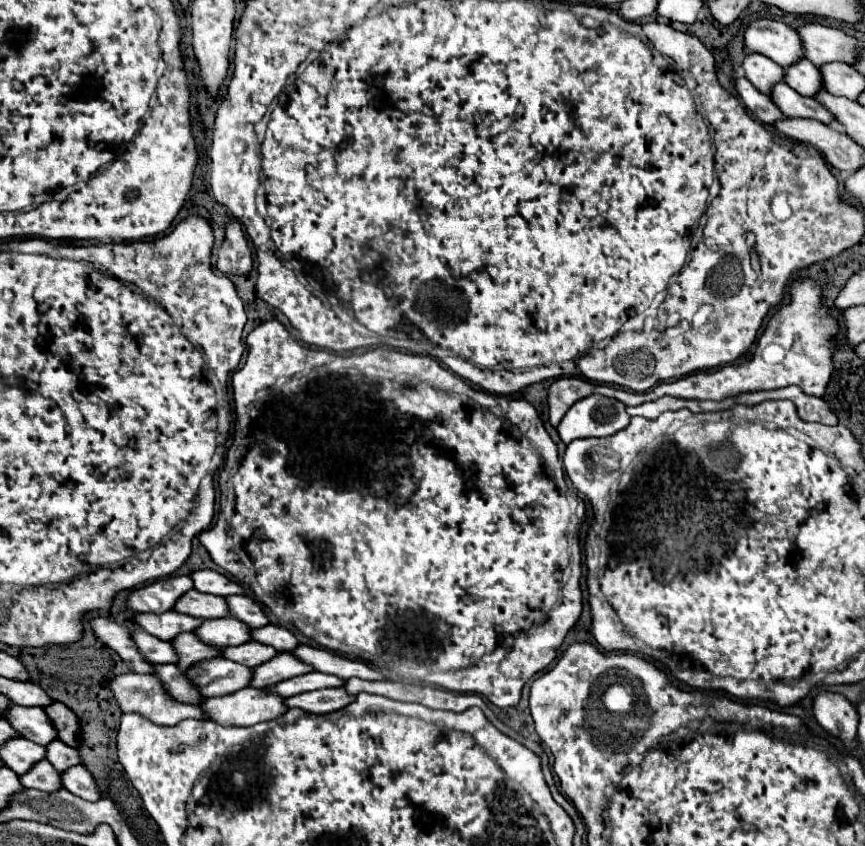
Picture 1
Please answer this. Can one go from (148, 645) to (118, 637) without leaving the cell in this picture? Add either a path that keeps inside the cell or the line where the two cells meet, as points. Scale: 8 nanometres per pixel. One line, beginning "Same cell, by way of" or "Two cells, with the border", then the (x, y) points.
Two cells, with the border (130, 630), (131, 640), (138, 648), (141, 656), (147, 662), (154, 665)

